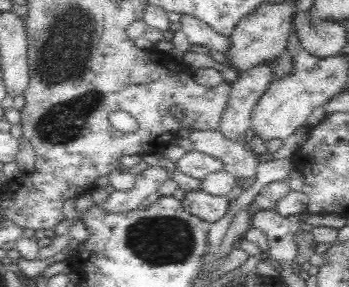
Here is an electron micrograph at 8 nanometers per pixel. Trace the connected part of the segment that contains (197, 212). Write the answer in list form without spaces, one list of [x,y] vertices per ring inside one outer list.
[[[200,188],[197,191],[186,192],[185,199],[181,203],[186,212],[212,224],[226,214],[229,200],[227,197],[208,194]]]

